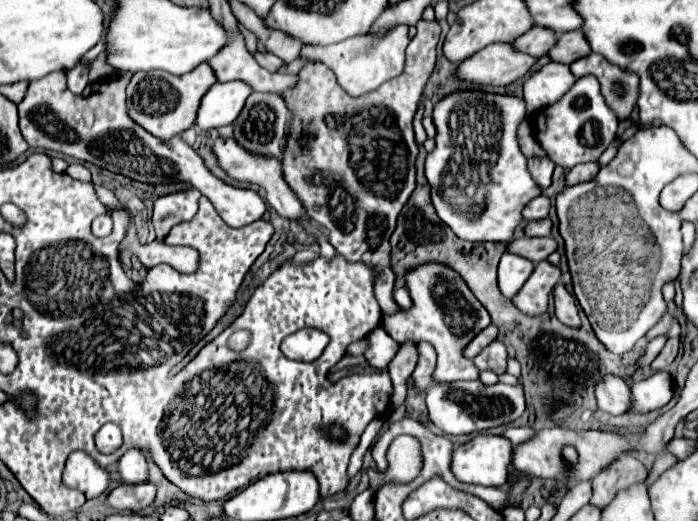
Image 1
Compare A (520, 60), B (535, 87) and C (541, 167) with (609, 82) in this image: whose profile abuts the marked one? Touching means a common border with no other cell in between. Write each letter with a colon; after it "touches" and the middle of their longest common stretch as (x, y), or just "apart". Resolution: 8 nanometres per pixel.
A: apart
B: touches (571, 72)
C: apart

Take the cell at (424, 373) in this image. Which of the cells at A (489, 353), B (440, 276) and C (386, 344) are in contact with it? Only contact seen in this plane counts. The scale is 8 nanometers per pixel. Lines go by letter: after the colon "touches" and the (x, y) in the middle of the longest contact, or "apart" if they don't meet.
A: apart
B: touches (436, 356)
C: apart

